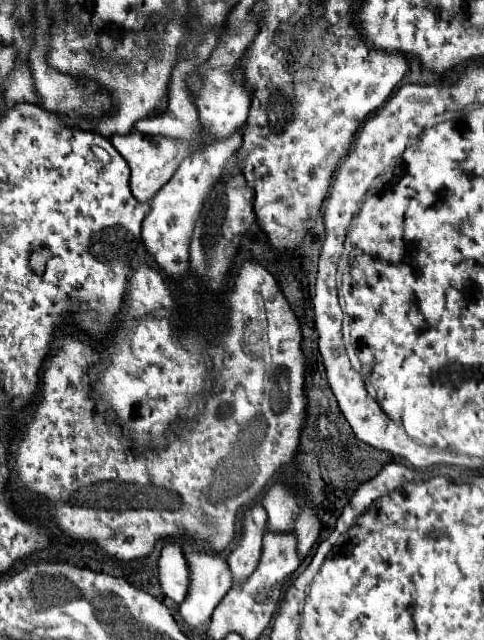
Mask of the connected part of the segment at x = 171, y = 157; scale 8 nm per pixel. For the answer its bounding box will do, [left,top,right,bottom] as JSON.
[110,131,190,203]

